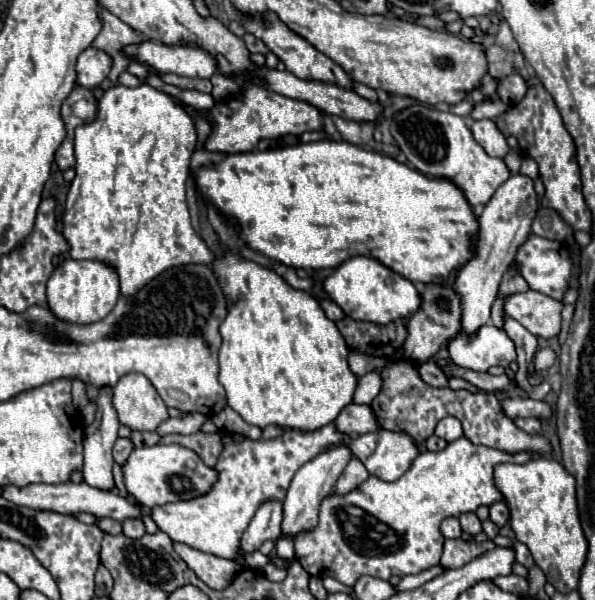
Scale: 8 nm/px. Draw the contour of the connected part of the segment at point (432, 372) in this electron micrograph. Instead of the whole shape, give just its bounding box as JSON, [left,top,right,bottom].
[420,361,448,387]

